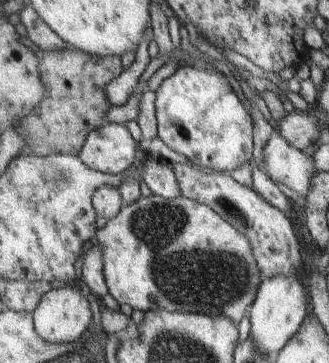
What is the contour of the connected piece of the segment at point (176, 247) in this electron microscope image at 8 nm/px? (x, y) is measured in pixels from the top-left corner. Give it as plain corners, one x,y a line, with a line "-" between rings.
149,195
147,197
139,198
139,201
129,205
126,204
121,213
113,219
106,221
104,227
96,231
96,239
98,244
103,249
103,263
105,263
105,281
108,283
108,290
110,295
121,305
123,303
129,304
131,308
141,310
142,312
153,311
156,308
167,309
167,311
181,311
185,313
211,313
213,317
221,317
221,315
227,315
231,317
237,325
249,317
250,308
255,302
259,287
264,281
265,277
261,277
261,271
259,271
259,265
257,265
257,259
255,255
251,253
251,243
249,243
249,237
239,233
238,229
235,229
231,223
227,223
221,215
217,215
211,207
199,203
187,196
179,195
175,198
166,198
158,195

